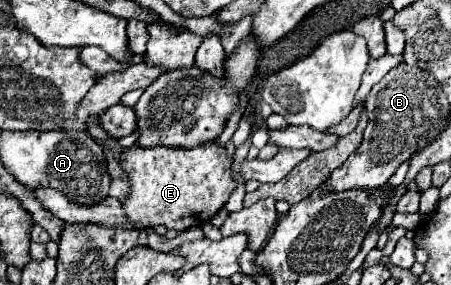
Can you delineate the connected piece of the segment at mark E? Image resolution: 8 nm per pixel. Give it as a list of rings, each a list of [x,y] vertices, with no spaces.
[[[207,142],[193,150],[165,150],[165,146],[141,150],[139,146],[133,146],[119,156],[119,162],[131,184],[129,196],[121,206],[133,230],[155,226],[185,230],[193,226],[193,222],[205,224],[225,206],[235,188],[231,158],[225,148],[215,142]]]

